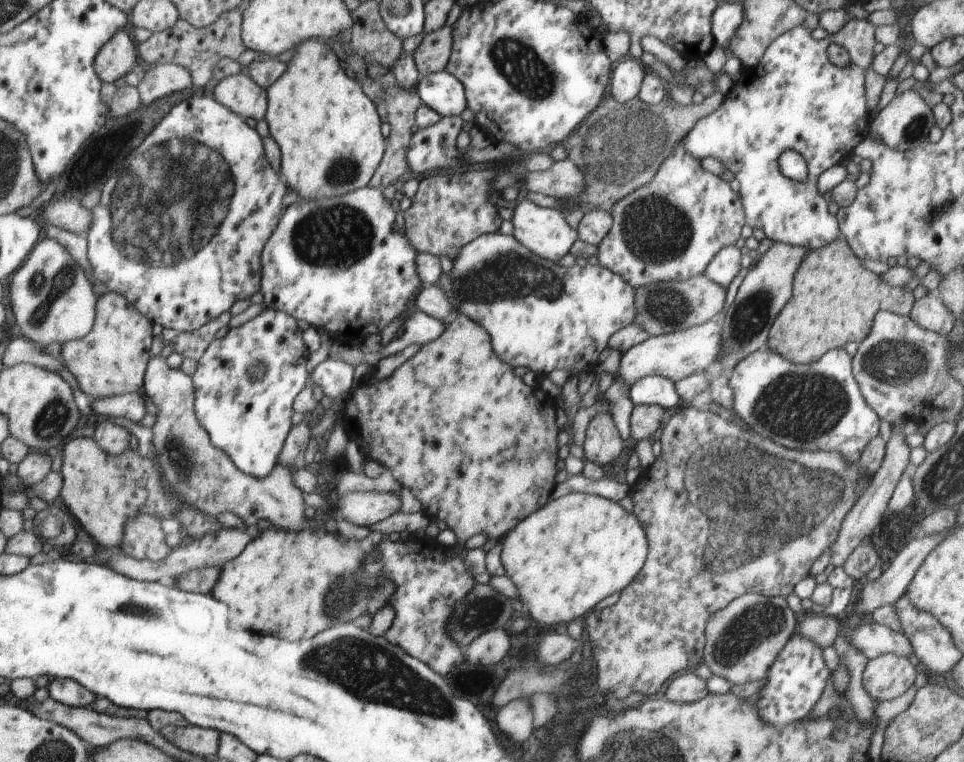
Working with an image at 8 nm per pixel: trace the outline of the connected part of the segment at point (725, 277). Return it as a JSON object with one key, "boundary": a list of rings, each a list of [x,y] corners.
{"boundary":[[[735,245],[722,248],[714,258],[711,258],[704,275],[706,275],[706,278],[710,278],[712,282],[728,289],[728,286],[732,284],[732,280],[740,274],[742,252],[745,252],[745,250],[741,250]]]}

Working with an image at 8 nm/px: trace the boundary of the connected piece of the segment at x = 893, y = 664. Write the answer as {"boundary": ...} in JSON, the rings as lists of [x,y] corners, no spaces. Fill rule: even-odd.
{"boundary":[[[888,653],[878,658],[869,659],[862,674],[862,686],[868,692],[872,700],[886,702],[902,696],[916,680],[919,668],[912,666],[908,657],[896,656]]]}

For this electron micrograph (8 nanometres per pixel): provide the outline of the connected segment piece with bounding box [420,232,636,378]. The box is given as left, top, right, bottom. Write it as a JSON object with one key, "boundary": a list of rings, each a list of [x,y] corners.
{"boundary":[[[495,232],[479,236],[458,252],[453,264],[451,272],[442,272],[436,284],[420,282],[420,288],[444,288],[457,315],[466,314],[488,332],[492,348],[502,362],[513,369],[520,366],[533,370],[539,378],[554,370],[566,370],[569,377],[593,372],[610,338],[636,318],[635,288],[621,276],[600,264],[560,266],[524,248],[514,235]]]}

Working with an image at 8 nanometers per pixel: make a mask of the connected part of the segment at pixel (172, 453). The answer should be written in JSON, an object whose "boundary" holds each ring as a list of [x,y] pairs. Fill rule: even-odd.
{"boundary":[[[155,357],[150,360],[146,382],[144,384],[144,393],[152,400],[157,407],[156,421],[151,424],[153,431],[154,454],[151,456],[155,461],[160,476],[162,476],[164,490],[174,494],[181,504],[195,506],[195,508],[208,516],[218,516],[224,512],[232,512],[240,522],[248,529],[254,530],[258,520],[269,520],[273,527],[282,530],[294,530],[298,532],[306,528],[306,518],[304,510],[307,508],[306,502],[302,497],[302,490],[294,484],[294,472],[288,466],[280,466],[276,462],[274,470],[264,476],[257,478],[250,476],[230,460],[230,456],[224,450],[217,448],[213,444],[209,433],[201,425],[196,415],[196,396],[192,390],[192,378],[184,374],[178,368],[170,368],[166,359]]]}

